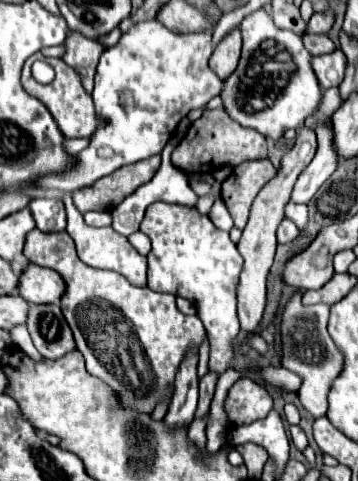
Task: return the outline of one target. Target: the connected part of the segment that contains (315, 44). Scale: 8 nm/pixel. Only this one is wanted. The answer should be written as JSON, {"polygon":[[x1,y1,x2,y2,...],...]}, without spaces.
{"polygon":[[304,34,306,48,310,50,312,56,322,56,322,54,332,54,336,50,336,44,328,36,314,36,314,34]]}

